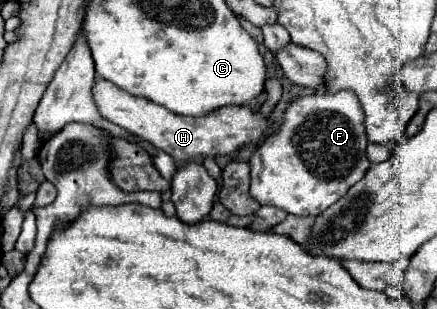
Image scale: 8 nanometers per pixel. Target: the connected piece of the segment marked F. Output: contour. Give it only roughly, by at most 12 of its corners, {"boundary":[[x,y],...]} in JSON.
{"boundary":[[354,92],[302,96],[250,194],[318,216],[370,168]]}

